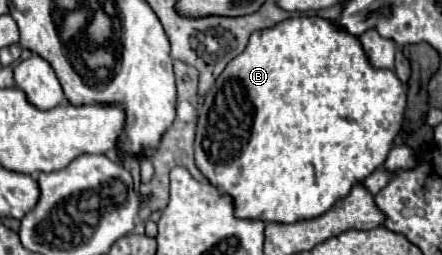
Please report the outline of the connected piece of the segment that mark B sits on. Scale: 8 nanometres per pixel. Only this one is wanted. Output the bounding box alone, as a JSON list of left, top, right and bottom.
[196,17,406,223]

